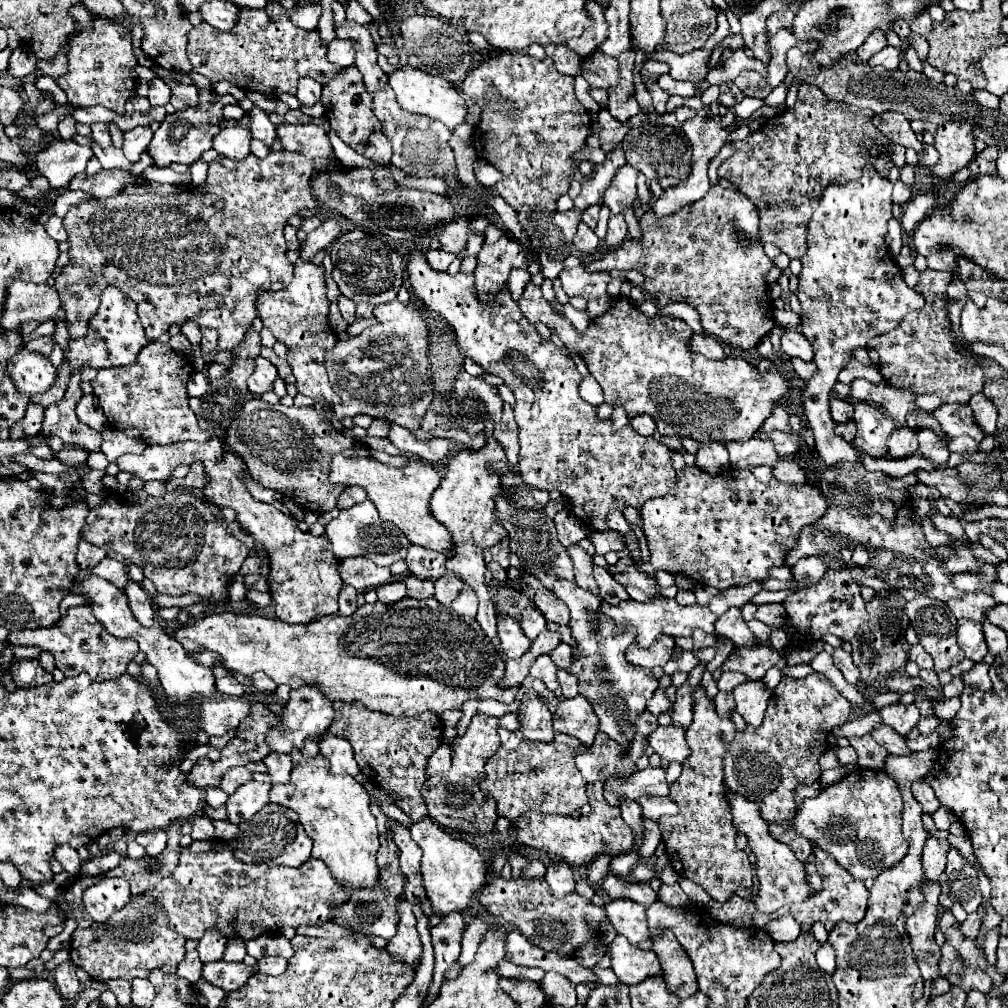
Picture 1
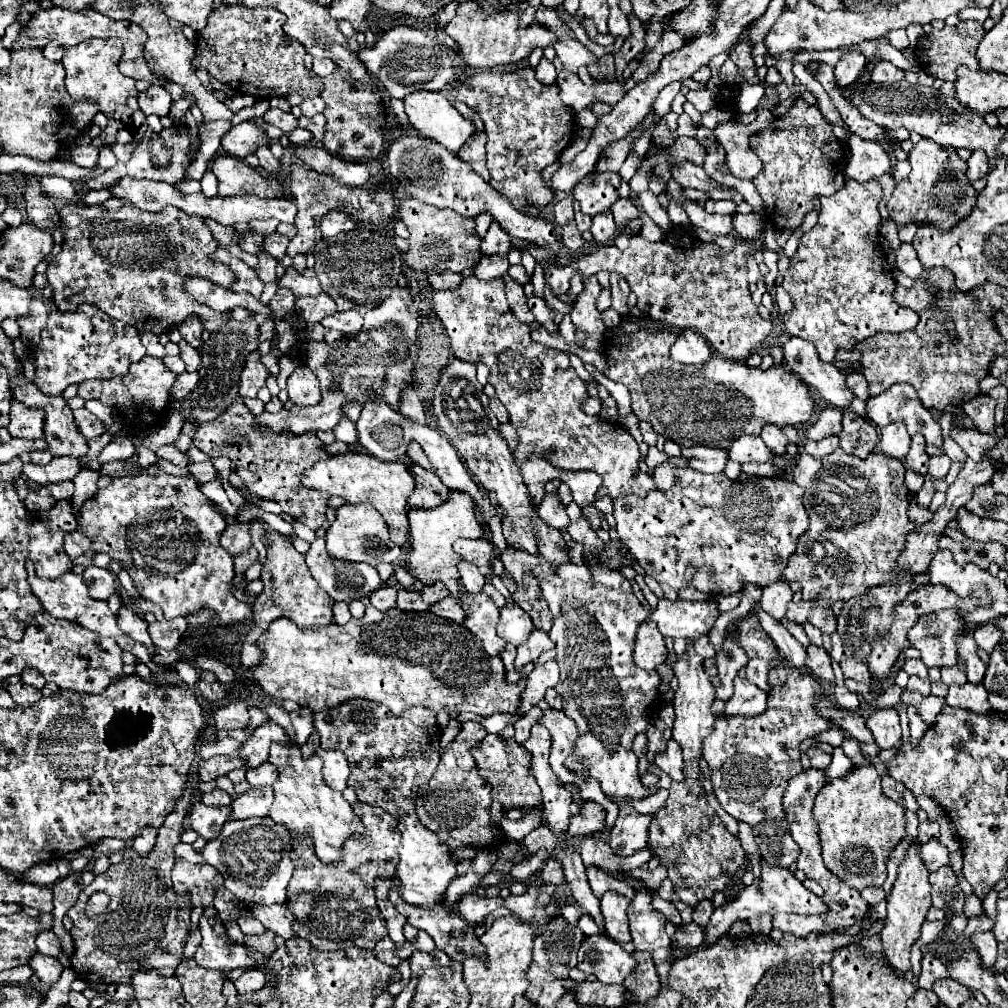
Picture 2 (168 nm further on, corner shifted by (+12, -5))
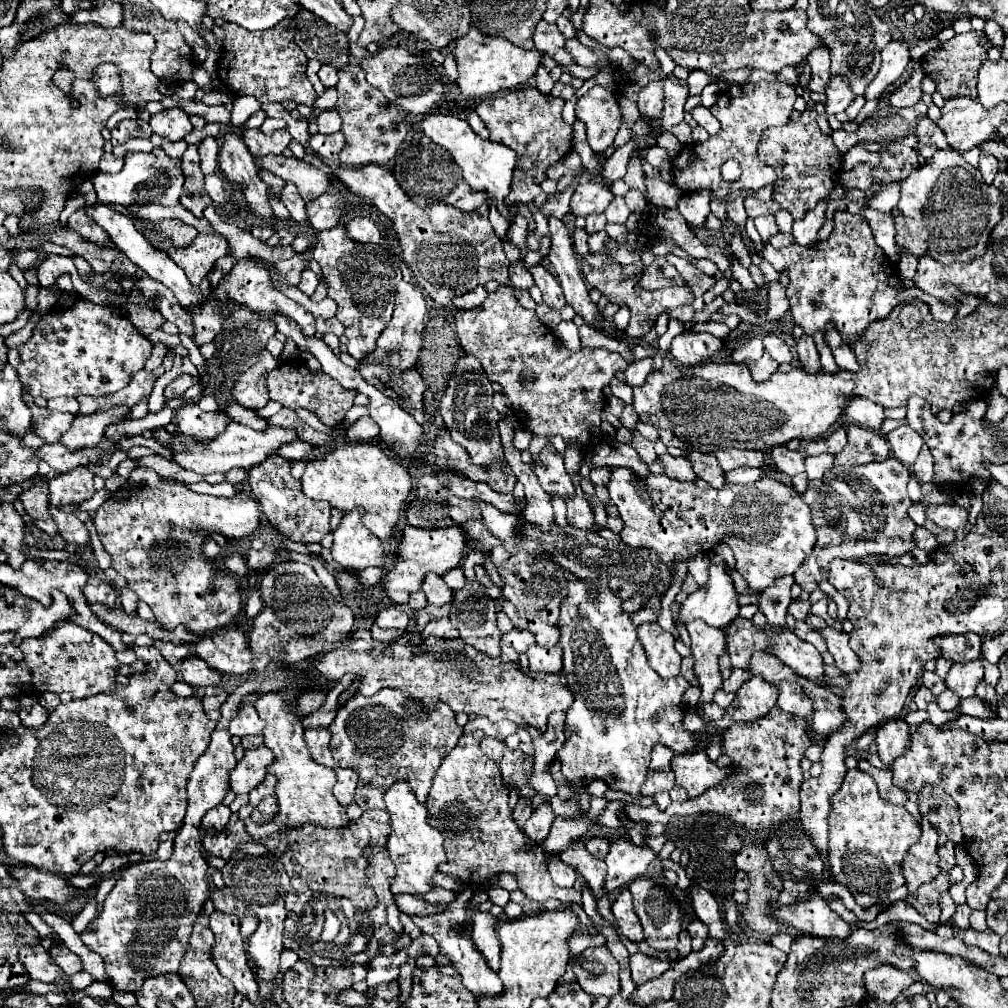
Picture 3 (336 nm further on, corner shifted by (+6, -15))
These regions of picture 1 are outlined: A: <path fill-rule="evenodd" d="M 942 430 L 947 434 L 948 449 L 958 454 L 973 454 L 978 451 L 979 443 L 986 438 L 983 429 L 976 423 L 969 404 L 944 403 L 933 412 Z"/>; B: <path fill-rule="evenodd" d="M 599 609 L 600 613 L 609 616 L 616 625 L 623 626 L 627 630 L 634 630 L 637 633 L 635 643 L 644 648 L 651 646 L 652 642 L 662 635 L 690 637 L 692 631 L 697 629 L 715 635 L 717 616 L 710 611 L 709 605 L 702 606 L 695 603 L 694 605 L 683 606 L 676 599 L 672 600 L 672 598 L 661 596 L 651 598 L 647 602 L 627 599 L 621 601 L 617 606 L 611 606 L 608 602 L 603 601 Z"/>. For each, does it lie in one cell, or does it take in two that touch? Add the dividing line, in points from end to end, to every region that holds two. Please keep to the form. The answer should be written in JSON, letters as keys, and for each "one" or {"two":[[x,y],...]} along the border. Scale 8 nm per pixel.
{"A":{"two":[[948,439],[960,434],[967,434],[978,443]]},"B":"one"}

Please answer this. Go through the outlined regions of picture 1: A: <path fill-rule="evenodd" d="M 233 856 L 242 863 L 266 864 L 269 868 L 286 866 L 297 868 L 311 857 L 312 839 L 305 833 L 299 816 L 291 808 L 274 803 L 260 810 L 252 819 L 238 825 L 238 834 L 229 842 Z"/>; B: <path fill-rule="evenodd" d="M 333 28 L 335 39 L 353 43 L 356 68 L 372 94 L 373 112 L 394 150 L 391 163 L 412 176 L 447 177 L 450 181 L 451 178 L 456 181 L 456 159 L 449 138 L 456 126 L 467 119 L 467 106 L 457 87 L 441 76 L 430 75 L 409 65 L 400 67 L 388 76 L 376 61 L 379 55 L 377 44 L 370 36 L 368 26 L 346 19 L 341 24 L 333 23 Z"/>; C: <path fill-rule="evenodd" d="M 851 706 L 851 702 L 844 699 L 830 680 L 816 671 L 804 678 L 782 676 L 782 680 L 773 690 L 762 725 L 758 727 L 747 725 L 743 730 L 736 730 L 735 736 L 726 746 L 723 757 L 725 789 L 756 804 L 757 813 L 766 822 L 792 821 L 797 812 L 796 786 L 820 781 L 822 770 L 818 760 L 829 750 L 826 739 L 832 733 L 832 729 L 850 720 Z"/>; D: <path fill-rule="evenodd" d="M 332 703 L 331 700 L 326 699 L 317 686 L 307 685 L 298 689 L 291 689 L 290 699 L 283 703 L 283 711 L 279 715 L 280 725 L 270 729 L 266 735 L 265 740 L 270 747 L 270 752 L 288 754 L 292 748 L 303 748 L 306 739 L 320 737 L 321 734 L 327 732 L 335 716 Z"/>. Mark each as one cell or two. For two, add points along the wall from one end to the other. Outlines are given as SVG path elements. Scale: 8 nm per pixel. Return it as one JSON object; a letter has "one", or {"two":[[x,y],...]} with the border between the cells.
{"A":"one","B":{"two":[[389,76],[391,90],[397,103],[404,110],[438,120],[451,131]]},"C":"one","D":"one"}

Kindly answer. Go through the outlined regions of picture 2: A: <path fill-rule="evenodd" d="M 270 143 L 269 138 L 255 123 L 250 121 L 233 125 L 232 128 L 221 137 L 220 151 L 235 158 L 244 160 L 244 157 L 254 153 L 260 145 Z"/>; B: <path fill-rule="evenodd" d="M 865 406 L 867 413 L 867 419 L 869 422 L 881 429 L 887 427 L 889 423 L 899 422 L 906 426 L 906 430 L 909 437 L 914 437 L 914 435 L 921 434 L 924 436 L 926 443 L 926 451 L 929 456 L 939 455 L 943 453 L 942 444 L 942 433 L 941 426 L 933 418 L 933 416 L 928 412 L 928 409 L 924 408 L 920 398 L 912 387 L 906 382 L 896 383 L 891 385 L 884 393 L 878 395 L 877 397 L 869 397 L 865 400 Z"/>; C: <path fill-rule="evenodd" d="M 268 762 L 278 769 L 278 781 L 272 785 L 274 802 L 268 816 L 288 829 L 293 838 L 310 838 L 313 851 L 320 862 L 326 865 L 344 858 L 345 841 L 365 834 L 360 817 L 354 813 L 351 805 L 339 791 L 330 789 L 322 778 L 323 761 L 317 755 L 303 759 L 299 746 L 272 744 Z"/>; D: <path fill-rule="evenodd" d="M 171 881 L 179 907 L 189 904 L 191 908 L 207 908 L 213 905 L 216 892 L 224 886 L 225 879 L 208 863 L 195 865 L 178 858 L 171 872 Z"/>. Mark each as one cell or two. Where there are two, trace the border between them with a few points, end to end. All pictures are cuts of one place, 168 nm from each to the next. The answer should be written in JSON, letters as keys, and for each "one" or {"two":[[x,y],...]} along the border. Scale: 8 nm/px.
{"A":"one","B":"one","C":"one","D":"one"}

